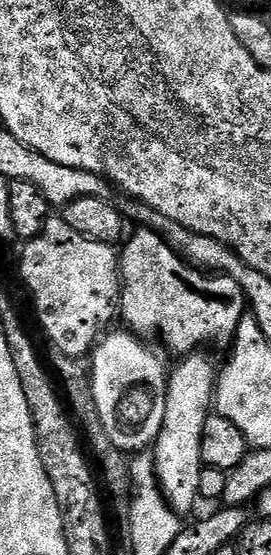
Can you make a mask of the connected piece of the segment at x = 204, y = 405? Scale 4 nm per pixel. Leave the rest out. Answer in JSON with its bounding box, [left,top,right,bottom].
[154,354,218,514]

